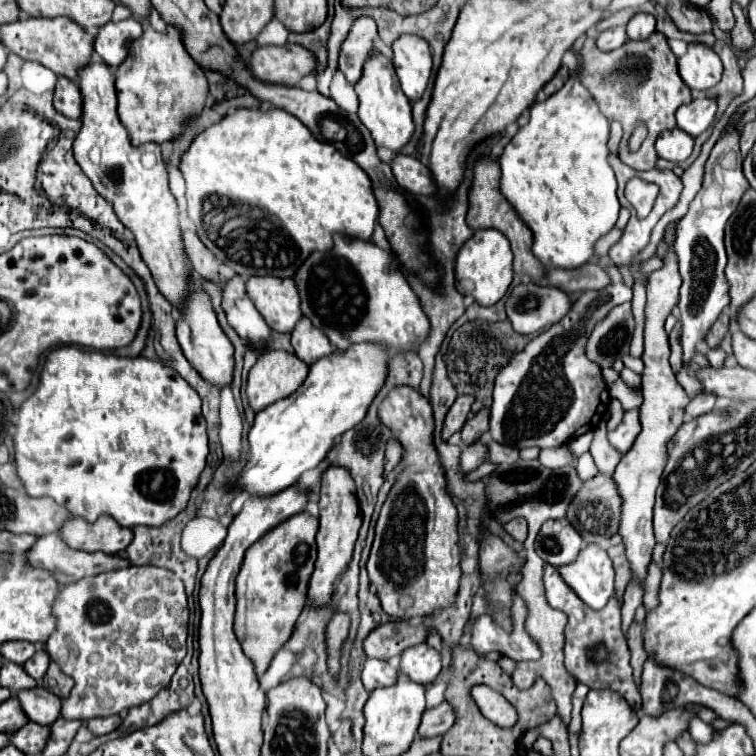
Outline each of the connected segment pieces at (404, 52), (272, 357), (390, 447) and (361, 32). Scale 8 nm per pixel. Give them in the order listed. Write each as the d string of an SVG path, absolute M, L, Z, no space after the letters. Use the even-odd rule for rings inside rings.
M401 35L393 43L393 65L407 99L419 101L433 69L429 45L415 35Z
M263 351L247 377L249 407L259 413L271 403L289 397L305 381L309 367L293 353Z
M391 437L385 449L385 473L389 473L401 461L401 457L403 457L403 447L395 437Z
M361 17L353 23L349 37L341 45L341 73L355 85L361 79L363 65L373 55L373 41L377 37L377 25L371 17Z

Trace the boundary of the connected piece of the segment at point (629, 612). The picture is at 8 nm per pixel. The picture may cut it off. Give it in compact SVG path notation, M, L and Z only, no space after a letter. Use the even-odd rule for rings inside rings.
M629 583L627 585L627 591L625 591L625 605L621 609L623 613L623 633L627 633L627 629L631 623L633 623L633 615L635 615L635 609L643 603L643 587L639 583Z

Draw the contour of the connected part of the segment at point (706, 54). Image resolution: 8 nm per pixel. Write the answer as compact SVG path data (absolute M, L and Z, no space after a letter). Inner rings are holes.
M691 43L679 59L679 75L689 89L707 91L721 81L723 65L713 49L703 43Z

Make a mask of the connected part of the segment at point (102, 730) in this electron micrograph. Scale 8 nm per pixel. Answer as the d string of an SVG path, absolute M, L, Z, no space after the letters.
M109 715L109 717L97 717L93 721L89 721L89 729L93 731L93 735L105 735L115 731L121 725L121 715Z

